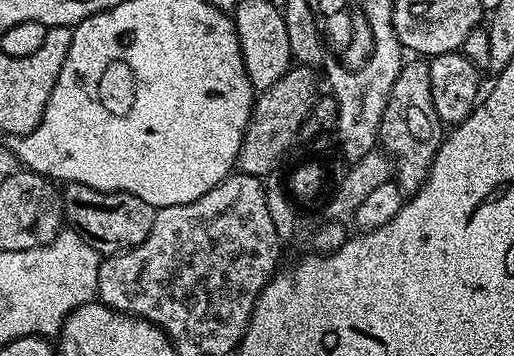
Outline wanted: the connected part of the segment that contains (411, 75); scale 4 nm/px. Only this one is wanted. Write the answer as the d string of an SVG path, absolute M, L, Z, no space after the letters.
M428 61L409 62L402 65L399 76L389 93L387 108L381 111L381 122L377 126L380 149L389 155L393 169L395 171L395 181L402 191L416 192L427 180L431 164L439 152L443 141L443 123L439 115L435 112L433 101L431 100L431 76L429 75Z

